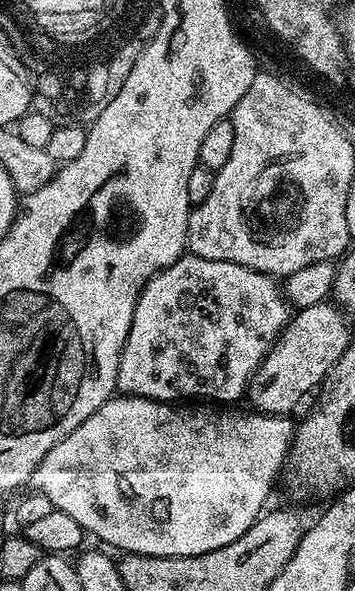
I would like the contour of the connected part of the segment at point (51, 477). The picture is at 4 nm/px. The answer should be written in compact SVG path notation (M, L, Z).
M115 395L101 405L96 412L88 415L72 435L60 439L56 447L44 455L44 459L35 467L32 476L32 485L48 498L55 509L64 511L64 515L72 515L76 523L87 534L99 537L110 545L122 549L123 554L139 553L149 557L187 557L188 555L204 555L208 551L216 551L216 547L228 547L248 527L252 527L260 514L267 508L266 500L270 497L270 488L274 480L279 480L286 464L286 456L290 454L290 443L294 439L295 422L286 415L267 415L257 411L241 413L238 407L215 407L210 403L198 403L193 407L179 407L168 401L153 401L147 397L127 397Z

